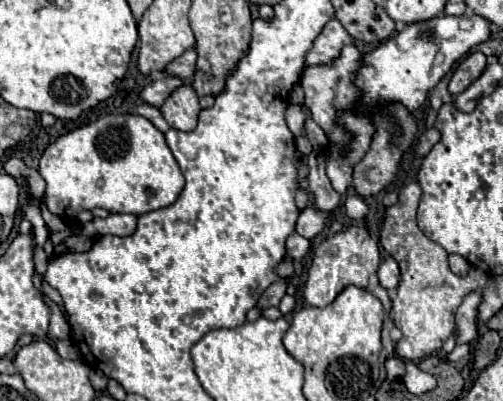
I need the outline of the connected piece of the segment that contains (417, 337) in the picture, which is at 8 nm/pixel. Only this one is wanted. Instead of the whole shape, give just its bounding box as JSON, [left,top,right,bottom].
[380,182,486,362]

